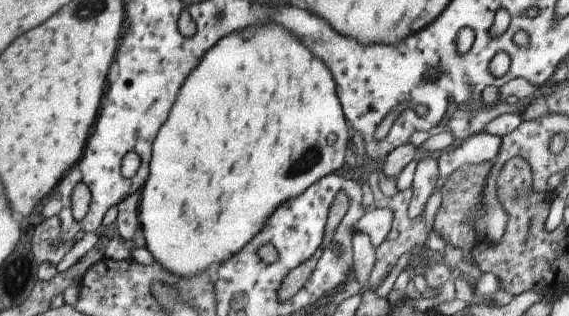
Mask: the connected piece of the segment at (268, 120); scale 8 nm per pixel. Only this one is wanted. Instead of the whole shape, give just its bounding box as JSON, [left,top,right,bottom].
[138,25,352,279]

